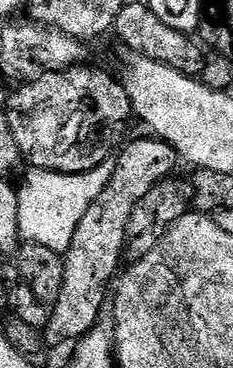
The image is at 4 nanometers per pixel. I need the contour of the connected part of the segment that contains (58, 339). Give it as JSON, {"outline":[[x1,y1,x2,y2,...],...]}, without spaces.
{"outline":[[156,137,130,140,118,152,113,178,85,211,73,242,64,254,65,274,61,293,52,304,49,323,42,332,48,348,55,349,71,340,74,342,100,324,105,301,107,299,108,302,112,283,118,274,119,261,122,262,126,252,129,221,136,204,153,187,168,180,177,163,179,156,176,150,167,141]]}

